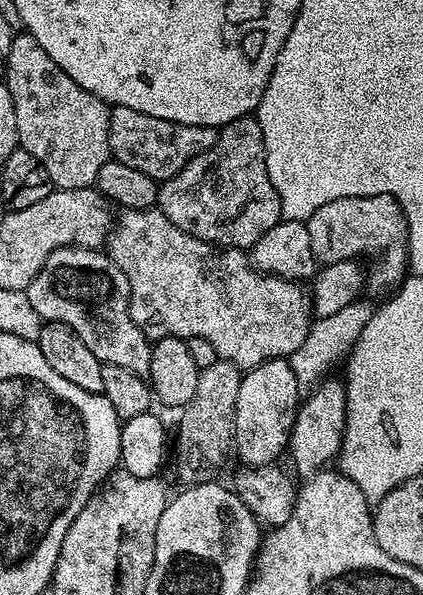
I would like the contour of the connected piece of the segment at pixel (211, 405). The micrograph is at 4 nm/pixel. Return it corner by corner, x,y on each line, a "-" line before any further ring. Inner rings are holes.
228,360
213,362
213,366
200,368
197,390
193,398
178,413
179,433
173,436
175,476
180,485
210,484
216,479
223,459
233,448
235,435
235,407
237,390
243,381
241,369

